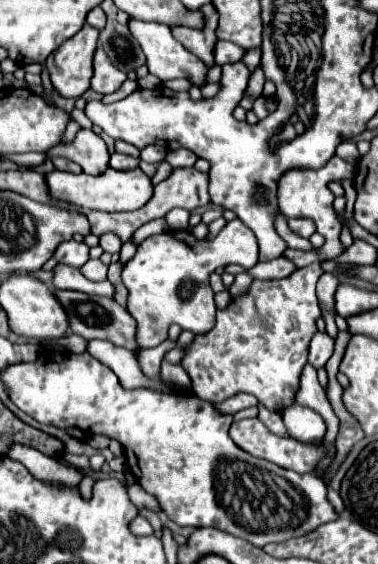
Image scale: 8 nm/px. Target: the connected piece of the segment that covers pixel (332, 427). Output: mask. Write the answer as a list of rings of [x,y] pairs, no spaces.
[[[306,364],[304,370],[302,370],[300,388],[298,388],[296,396],[294,396],[294,404],[300,404],[300,406],[306,406],[306,408],[316,410],[316,412],[324,418],[326,426],[328,426],[328,432],[326,432],[326,446],[330,448],[332,454],[330,454],[326,460],[322,460],[322,464],[318,464],[316,470],[322,470],[322,468],[326,468],[326,464],[330,464],[330,460],[332,460],[334,454],[336,454],[336,450],[334,450],[334,440],[336,440],[336,432],[338,432],[338,418],[336,418],[336,414],[334,414],[334,410],[332,410],[332,406],[330,406],[330,402],[328,402],[328,398],[326,398],[324,388],[318,384],[316,370],[314,370],[310,364]]]

